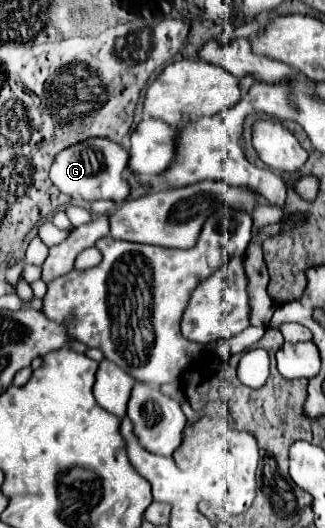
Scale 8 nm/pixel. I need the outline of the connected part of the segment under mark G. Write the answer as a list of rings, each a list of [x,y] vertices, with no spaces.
[[[90,137],[82,143],[70,145],[68,149],[60,151],[54,157],[54,163],[50,167],[50,181],[62,193],[66,193],[74,199],[124,201],[130,191],[128,183],[124,183],[124,179],[122,179],[126,165],[128,165],[128,153],[124,151],[122,145],[118,145],[106,137]]]

